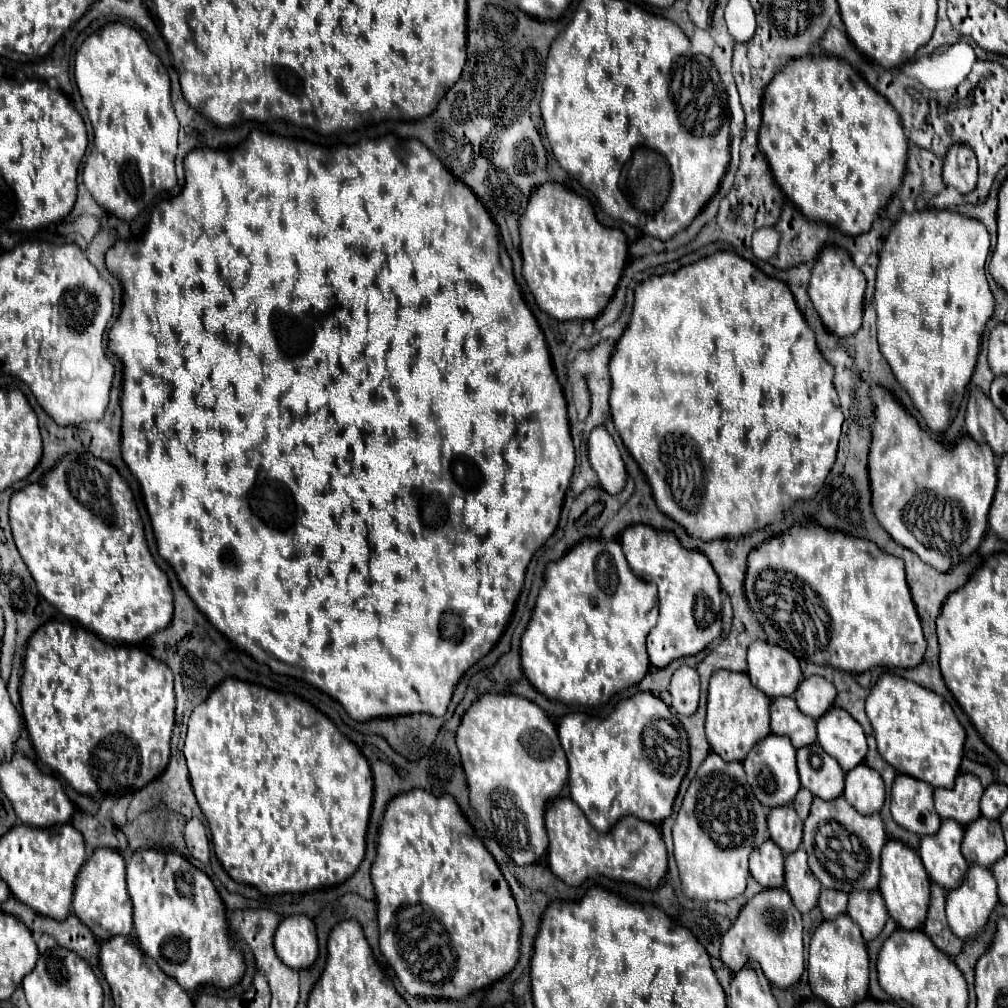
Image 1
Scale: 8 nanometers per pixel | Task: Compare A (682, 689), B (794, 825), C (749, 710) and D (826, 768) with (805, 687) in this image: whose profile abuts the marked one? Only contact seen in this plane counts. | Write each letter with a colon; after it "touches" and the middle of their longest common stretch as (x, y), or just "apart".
A: apart
B: apart
C: apart
D: apart

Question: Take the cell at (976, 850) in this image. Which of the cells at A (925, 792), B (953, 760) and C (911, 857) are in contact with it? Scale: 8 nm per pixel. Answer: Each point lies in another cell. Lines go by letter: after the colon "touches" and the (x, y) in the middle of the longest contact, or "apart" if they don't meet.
A: apart
B: apart
C: apart

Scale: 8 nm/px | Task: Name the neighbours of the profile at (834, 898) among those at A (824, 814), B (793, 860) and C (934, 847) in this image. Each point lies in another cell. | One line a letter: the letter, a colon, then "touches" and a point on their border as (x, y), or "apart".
A: touches (835, 889)
B: touches (817, 896)
C: apart

